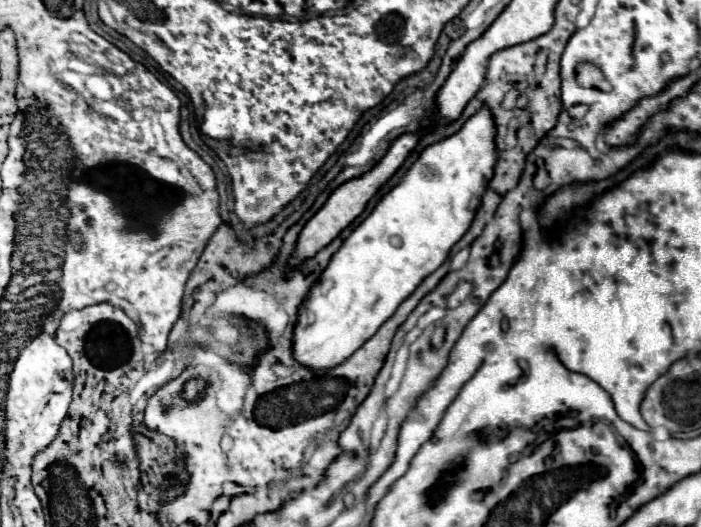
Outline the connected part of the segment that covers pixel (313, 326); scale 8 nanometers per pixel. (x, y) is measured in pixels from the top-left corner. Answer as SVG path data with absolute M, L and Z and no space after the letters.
M482 106L456 134L426 146L402 182L352 230L300 308L292 338L300 364L308 368L342 364L376 334L426 276L442 266L450 248L470 228L482 192L494 176L498 156L494 136L494 116Z

